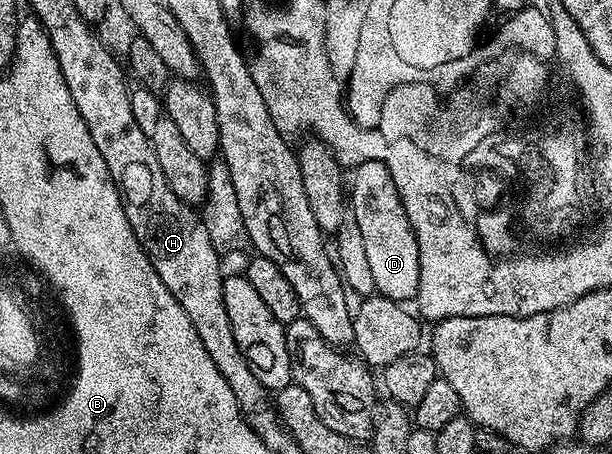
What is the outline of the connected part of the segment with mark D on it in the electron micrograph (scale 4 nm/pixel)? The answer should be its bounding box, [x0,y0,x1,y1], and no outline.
[348,160,422,304]

